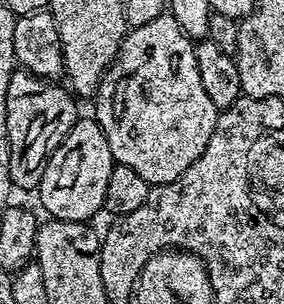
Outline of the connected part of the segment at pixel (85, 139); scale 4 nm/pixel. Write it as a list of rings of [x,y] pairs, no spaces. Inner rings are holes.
[[[94,119],[74,122],[72,130],[61,136],[60,146],[46,163],[38,190],[41,207],[48,212],[49,218],[58,221],[91,222],[91,217],[104,209],[104,196],[113,166],[110,143],[99,123]]]

